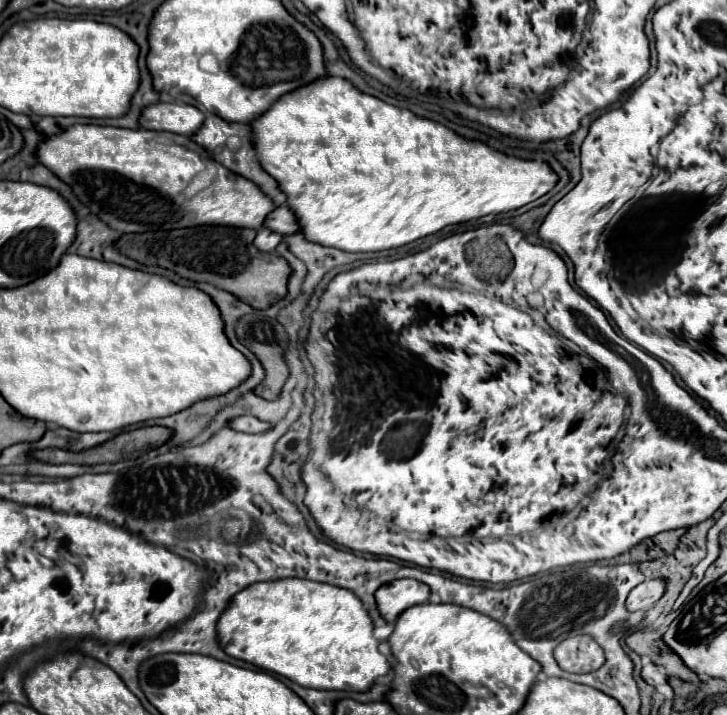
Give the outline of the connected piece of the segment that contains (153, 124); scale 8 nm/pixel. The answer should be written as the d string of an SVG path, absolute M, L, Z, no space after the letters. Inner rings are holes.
M155 102L141 112L139 124L147 130L167 130L173 134L193 136L203 124L205 114L191 104Z

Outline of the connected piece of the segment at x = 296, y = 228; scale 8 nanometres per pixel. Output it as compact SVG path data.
M287 204L275 208L273 214L267 216L265 228L273 230L273 232L277 232L277 234L281 234L281 236L291 236L291 234L301 232L299 220L297 220L297 216L293 214L293 210L291 210Z

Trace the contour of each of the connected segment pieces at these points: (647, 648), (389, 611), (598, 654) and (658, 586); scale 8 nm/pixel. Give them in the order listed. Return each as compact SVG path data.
M643 630L643 632L633 632L631 636L625 638L627 646L635 650L639 656L647 656L651 662L661 666L667 676L681 678L685 682L701 682L699 676L689 670L683 660L663 642L663 632L661 630Z
M395 580L375 592L379 612L387 622L395 622L411 606L429 602L429 596L429 586L419 580Z
M573 636L555 648L555 660L567 672L595 672L605 664L603 648L591 636Z
M661 578L645 580L628 594L627 608L631 612L651 608L665 594L665 586L667 586L667 582Z

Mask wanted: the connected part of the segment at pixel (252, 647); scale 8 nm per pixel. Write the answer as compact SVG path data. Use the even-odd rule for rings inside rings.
M285 578L279 582L259 582L235 596L227 614L219 618L219 640L223 650L239 660L277 672L305 688L367 692L379 676L391 672L389 660L379 652L379 640L373 636L373 620L361 600L347 588L327 586L321 582Z

